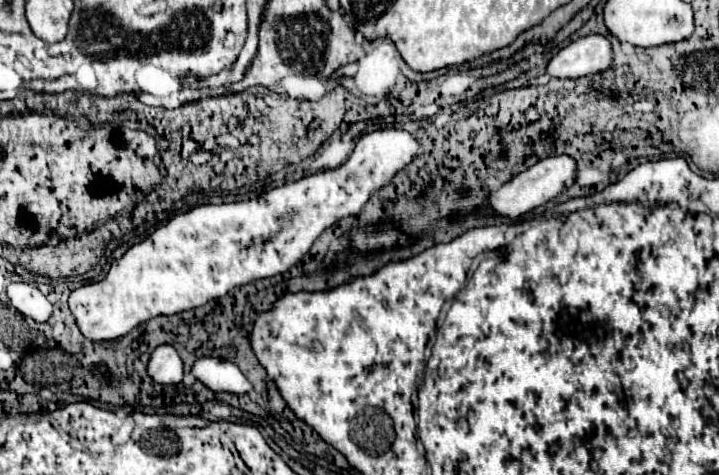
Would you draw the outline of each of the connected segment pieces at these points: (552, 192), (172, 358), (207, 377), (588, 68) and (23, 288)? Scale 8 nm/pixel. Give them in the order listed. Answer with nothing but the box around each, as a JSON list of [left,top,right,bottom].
[[488,156,576,218],[148,344,184,384],[192,358,252,394],[548,34,612,78],[8,282,52,322]]

